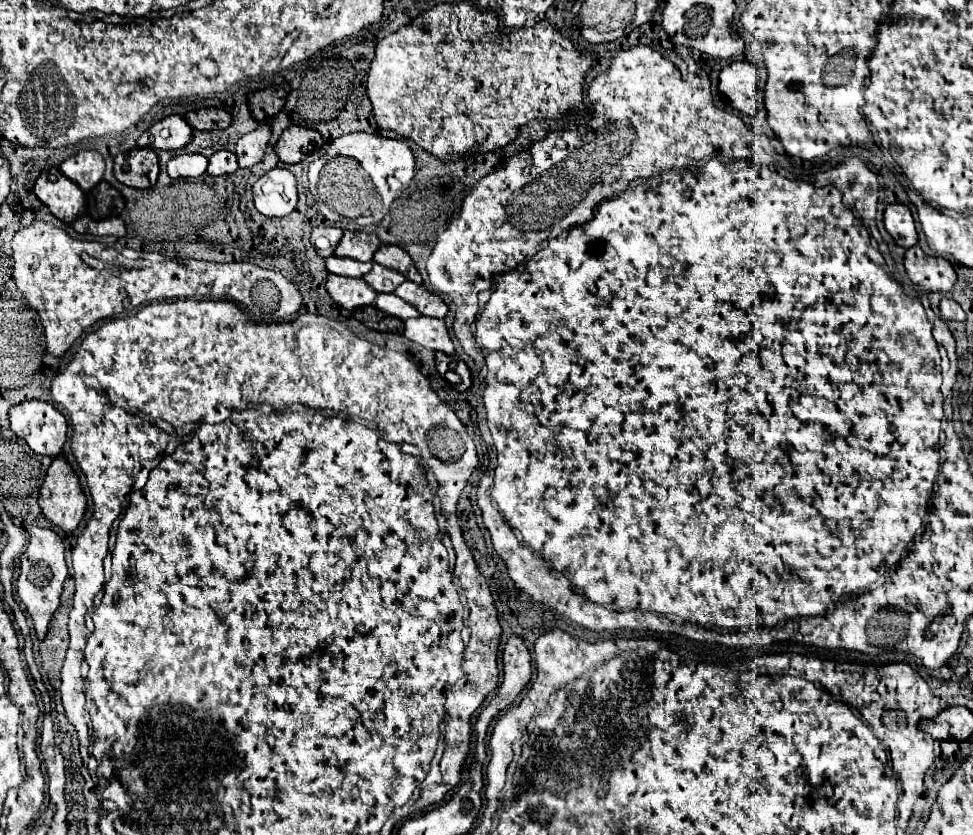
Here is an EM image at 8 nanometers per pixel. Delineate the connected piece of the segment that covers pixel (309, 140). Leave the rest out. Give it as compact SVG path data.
M291 125L279 137L279 141L275 145L275 153L279 155L279 159L283 163L291 165L291 163L303 161L305 155L313 153L319 147L323 147L323 137L317 131L299 127L299 125Z

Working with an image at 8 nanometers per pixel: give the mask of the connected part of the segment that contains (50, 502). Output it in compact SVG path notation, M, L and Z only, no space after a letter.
M57 455L41 485L39 507L43 515L63 531L75 531L85 515L87 497L67 459Z

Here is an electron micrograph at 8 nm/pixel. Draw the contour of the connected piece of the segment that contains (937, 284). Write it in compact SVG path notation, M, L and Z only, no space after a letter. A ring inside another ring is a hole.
M913 245L905 253L905 271L909 279L927 289L947 293L957 281L953 265L939 255L925 255L919 245Z

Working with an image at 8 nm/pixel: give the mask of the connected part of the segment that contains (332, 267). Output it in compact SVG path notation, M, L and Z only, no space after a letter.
M327 257L327 269L329 273L335 275L345 275L345 277L363 277L365 273L371 271L373 263L361 263L361 261L353 261L353 259L341 259L341 257Z

